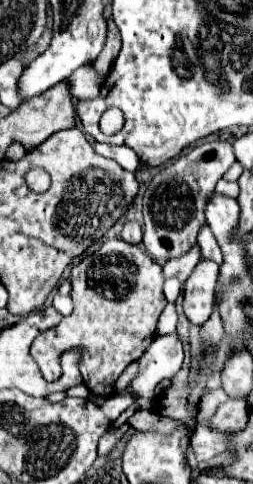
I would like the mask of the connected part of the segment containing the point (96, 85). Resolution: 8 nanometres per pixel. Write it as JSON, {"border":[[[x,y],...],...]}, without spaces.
{"border":[[[86,64],[84,68],[78,68],[70,78],[72,96],[78,100],[92,100],[100,96],[100,88],[104,82],[104,76],[96,72],[94,64]]]}

